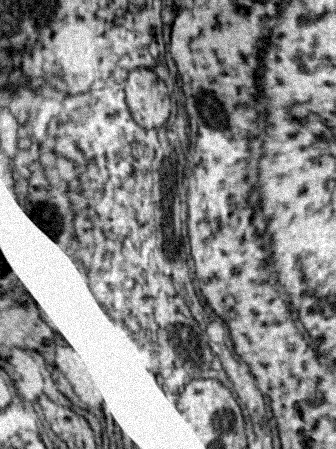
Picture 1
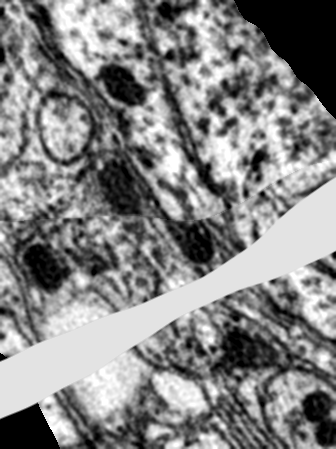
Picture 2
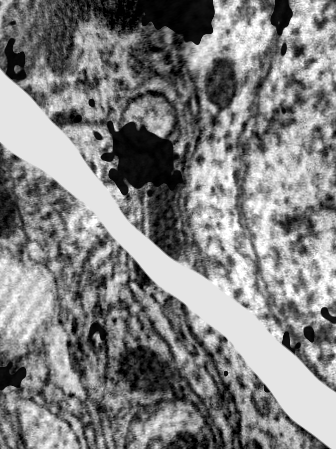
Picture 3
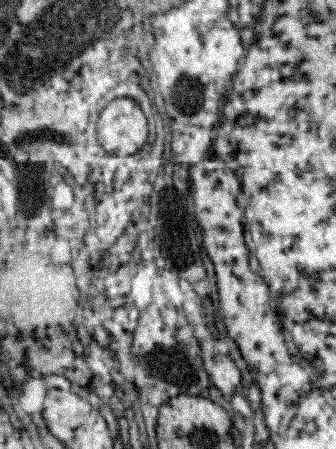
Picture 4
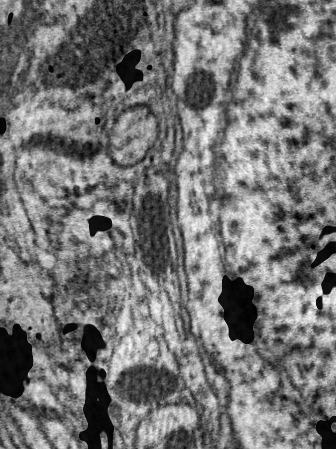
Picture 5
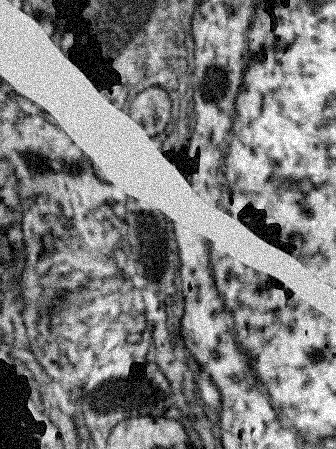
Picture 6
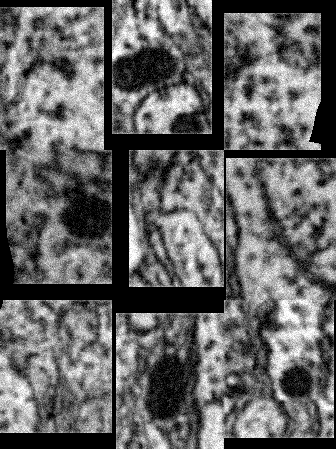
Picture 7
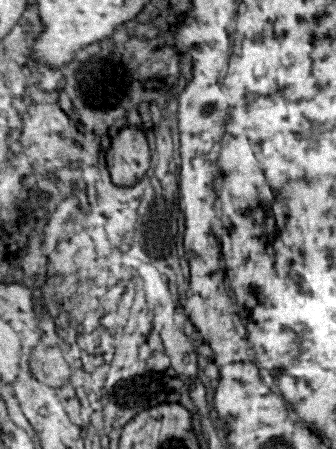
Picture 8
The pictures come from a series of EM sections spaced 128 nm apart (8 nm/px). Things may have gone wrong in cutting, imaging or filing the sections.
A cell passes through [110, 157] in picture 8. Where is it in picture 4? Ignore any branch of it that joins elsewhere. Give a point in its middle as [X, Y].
[124, 129]

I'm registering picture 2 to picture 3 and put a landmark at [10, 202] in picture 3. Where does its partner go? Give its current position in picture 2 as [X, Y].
[36, 243]

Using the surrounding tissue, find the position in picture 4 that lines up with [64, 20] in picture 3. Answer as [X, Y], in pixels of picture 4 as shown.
[17, 36]

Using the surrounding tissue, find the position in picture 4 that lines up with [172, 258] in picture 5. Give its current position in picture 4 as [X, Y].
[193, 251]

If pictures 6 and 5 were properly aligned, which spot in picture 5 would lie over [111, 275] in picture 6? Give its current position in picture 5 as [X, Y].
[108, 251]

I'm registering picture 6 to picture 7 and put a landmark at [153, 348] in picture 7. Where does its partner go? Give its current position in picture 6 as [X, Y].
[125, 204]

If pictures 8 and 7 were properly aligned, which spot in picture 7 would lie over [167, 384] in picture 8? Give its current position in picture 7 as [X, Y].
[171, 66]

